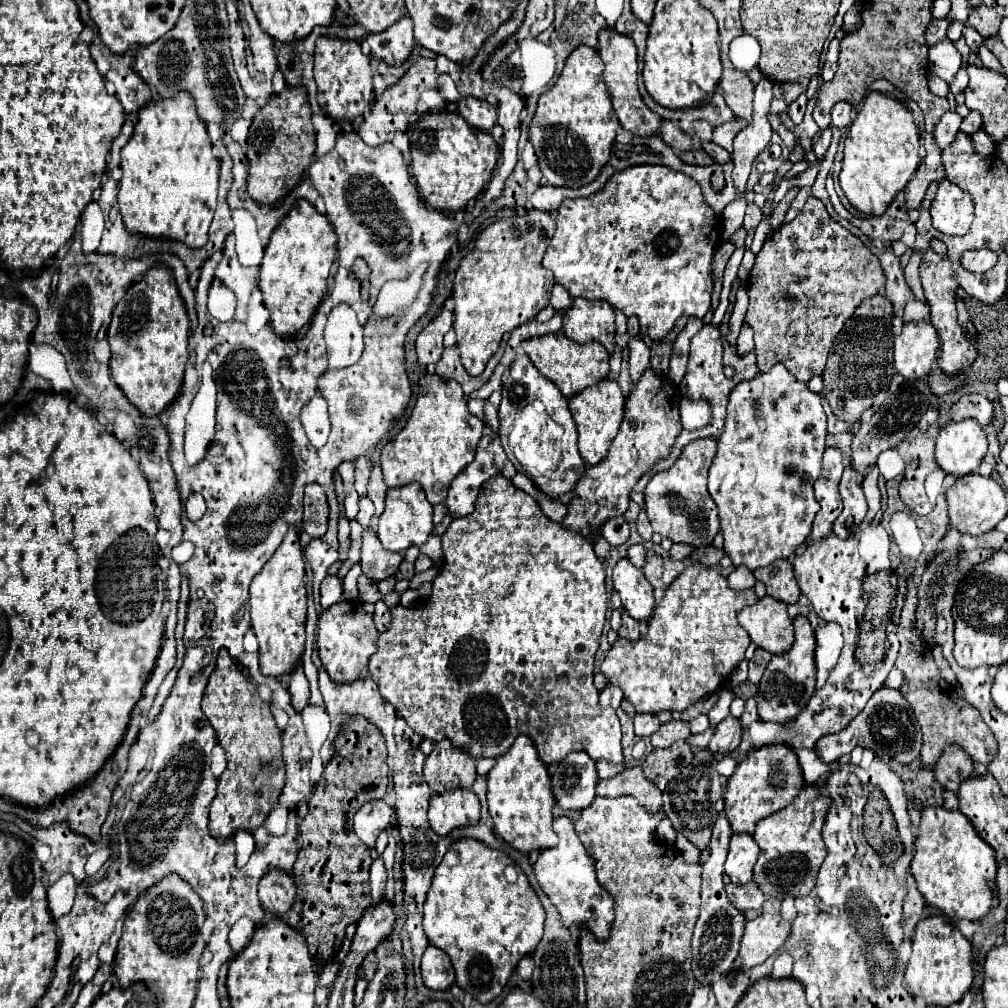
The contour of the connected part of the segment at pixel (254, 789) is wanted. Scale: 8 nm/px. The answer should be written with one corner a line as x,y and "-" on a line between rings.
226,650
220,652
216,670
212,672
204,698
202,710
216,730
220,746
226,750
228,766
218,780
218,794
210,804
210,834
224,842
238,830
254,832
264,824
274,802
282,794
286,784
286,766
282,758
282,732
274,724
270,704
266,704
254,682
244,678
242,668
230,658

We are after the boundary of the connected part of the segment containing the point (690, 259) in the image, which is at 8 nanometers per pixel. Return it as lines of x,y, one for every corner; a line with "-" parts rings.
640,164
640,166
632,166
626,168
622,172
616,172
608,184
596,192
590,198
578,198
578,200
566,200
562,202
558,216
556,216
556,232
554,238
546,250
544,256
544,268
554,272
554,278
558,284
562,284
572,296
576,298
586,298
586,300
606,300
612,308
622,310
626,316
638,316
640,320
640,330
644,336
650,336
652,340
660,342
664,340
664,336
674,328
676,320
680,316
696,316
696,318
704,318
704,314
710,310
710,294
712,294
712,256
716,252
716,248
720,246
720,234
722,234
722,216
718,216
710,204
704,202
702,198
702,188
698,186
698,182
694,182
694,178
682,174
682,172
674,172
666,166
652,166
652,164

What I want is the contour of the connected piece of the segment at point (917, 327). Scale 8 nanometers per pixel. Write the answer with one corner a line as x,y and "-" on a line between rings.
906,322
902,332
894,336
894,366
906,380
924,378
930,374
940,346
932,324

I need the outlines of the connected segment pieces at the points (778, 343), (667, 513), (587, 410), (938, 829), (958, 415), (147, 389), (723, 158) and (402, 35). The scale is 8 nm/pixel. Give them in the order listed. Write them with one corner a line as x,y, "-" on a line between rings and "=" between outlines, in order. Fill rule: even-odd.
810,196
800,214
790,224
780,226
766,238
750,270
746,284
750,306
744,322
754,330
758,370
768,372
776,362
782,362
800,382
808,382
812,376
822,374
828,352
846,320
854,314
862,300
880,294
884,290
884,282
886,278
878,258
862,244
858,236
850,234
830,218
822,200
=
704,438
690,442
676,464
660,474
654,474
646,486
646,514
648,520
662,538
670,538
674,544
688,544
692,548
712,544
720,530
718,510
706,488
708,468
716,456
716,440
=
608,378
600,380
596,386
590,386
568,400
572,418
578,428
578,450
586,464
592,466
592,464
602,462
602,458
606,458
610,442
616,438
622,418
624,418
624,404
626,404
626,398
624,398
618,382
612,382
=
924,808
914,846
910,870
928,906
940,908
950,920
980,920
996,906
994,850
978,836
972,822
960,810
=
982,394
962,396
956,404
952,404
950,418
952,420
976,418
982,426
988,426
994,420
994,404
986,396
982,396
=
164,266
150,268
118,302
108,328
112,380
144,416
158,416
178,396
188,362
188,338
190,320
170,270
=
702,142
700,144
716,162
722,162
722,164
726,164
728,160
730,160
730,154
722,148
722,146
718,146
718,144
714,144
714,142
=
402,16
394,26
380,34
366,36
366,42
370,46
372,56
380,58
388,66
404,64
416,46
410,16

